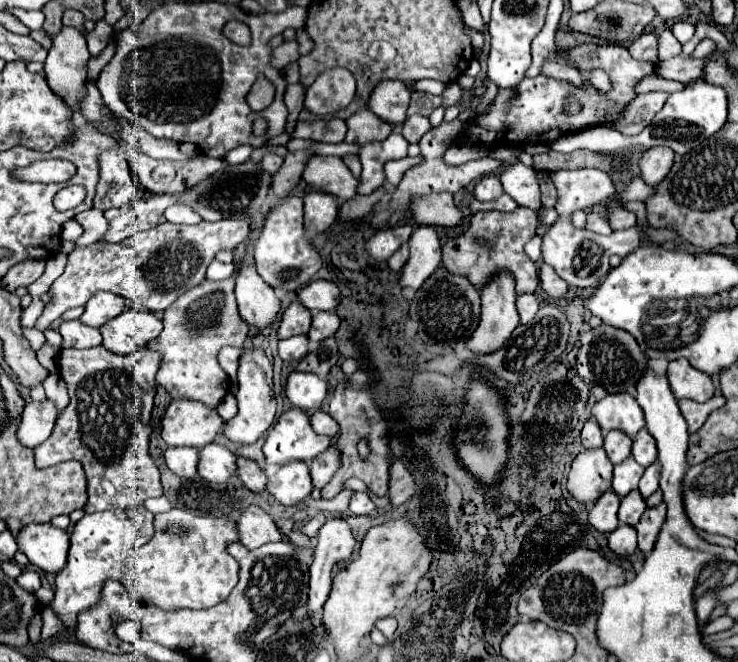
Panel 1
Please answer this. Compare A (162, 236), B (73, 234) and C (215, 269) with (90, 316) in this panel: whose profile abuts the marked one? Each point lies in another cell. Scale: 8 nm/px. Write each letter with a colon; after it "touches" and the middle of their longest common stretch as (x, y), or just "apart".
A: touches (107, 291)
B: apart
C: apart

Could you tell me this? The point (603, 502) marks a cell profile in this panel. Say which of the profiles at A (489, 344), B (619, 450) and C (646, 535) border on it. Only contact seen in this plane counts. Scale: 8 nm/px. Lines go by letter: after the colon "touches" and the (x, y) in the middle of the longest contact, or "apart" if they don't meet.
A: apart
B: apart
C: apart

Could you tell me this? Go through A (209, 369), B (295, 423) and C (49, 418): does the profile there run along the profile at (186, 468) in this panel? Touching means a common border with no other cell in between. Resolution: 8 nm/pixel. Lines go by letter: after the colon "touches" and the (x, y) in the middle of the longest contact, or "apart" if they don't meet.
A: apart
B: apart
C: apart

